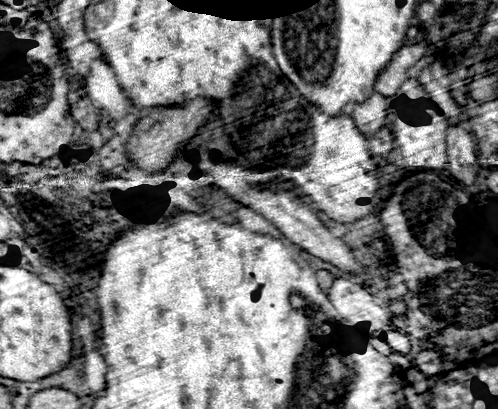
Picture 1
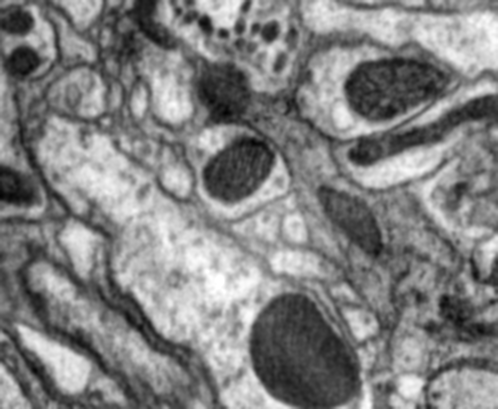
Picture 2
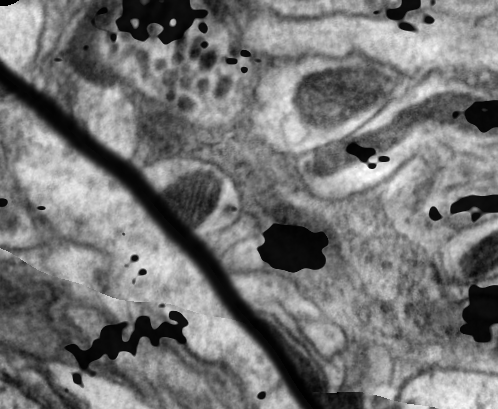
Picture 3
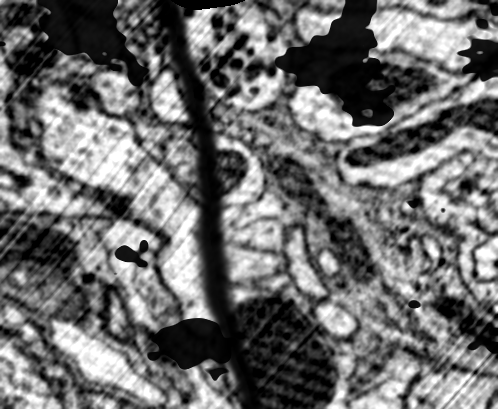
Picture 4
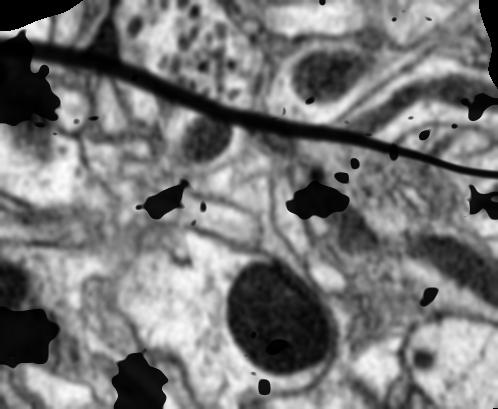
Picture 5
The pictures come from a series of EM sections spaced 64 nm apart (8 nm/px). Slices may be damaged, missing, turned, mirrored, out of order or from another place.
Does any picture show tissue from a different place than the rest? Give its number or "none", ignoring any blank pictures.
1

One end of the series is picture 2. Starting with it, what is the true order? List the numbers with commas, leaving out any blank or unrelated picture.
2, 3, 4, 5

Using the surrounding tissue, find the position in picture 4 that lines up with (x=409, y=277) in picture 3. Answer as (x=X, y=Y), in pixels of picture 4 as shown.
(x=430, y=274)

